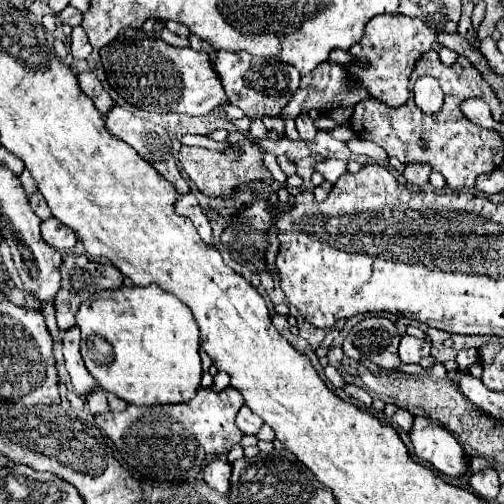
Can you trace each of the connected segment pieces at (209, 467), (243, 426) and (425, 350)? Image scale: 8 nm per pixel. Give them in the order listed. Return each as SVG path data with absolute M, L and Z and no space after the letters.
M213 459L205 465L205 473L203 473L203 479L207 481L209 487L217 489L219 493L225 493L229 491L229 477L231 477L231 465L229 461L223 461L223 459Z
M243 405L241 409L239 409L239 413L237 413L237 425L239 425L239 429L243 431L243 433L257 433L257 429L261 427L261 419L259 419L259 415L255 415L247 405Z
M403 335L399 345L399 357L401 363L419 363L423 357L427 357L431 351L431 343L425 339L417 339L413 335Z

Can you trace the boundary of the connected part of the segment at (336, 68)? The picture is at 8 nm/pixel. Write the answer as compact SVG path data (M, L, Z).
M321 63L319 67L315 67L309 75L305 75L301 79L301 87L299 91L295 91L295 95L291 97L291 103L287 103L287 107L283 107L283 111L279 113L281 121L287 119L297 119L299 115L307 115L311 109L323 113L323 111L335 111L341 107L353 107L361 101L369 101L375 99L359 81L353 81L349 77L349 71L341 65L331 65L331 63Z

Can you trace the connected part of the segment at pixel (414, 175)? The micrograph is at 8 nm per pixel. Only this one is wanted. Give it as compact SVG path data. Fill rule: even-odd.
M407 165L405 167L405 173L403 173L403 177L407 179L407 183L411 183L411 185L419 185L419 187L423 187L423 185L427 185L429 183L429 175L431 175L431 167L427 167L427 165Z

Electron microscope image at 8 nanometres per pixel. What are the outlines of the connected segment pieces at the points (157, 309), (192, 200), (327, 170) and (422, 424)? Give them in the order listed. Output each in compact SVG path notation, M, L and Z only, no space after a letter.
M157 285L149 287L119 287L91 295L77 311L77 325L81 327L81 355L85 367L95 381L109 393L121 397L129 405L165 405L183 403L197 393L201 383L201 357L199 357L199 327L189 311L177 297Z
M185 193L185 195L179 195L179 199L175 201L175 211L183 217L189 217L199 233L199 237L203 237L205 243L213 245L213 239L211 239L211 227L209 227L209 221L205 217L205 213L201 211L201 205L197 201L197 197L193 193Z
M329 159L329 161L323 161L323 163L315 163L313 169L317 173L321 173L329 183L335 183L339 179L339 175L343 175L347 171L347 163L345 161Z
M415 415L409 437L415 455L421 461L431 463L443 475L449 477L463 475L463 465L465 465L463 449L447 429L439 427L437 423L431 423L431 419L427 417Z

